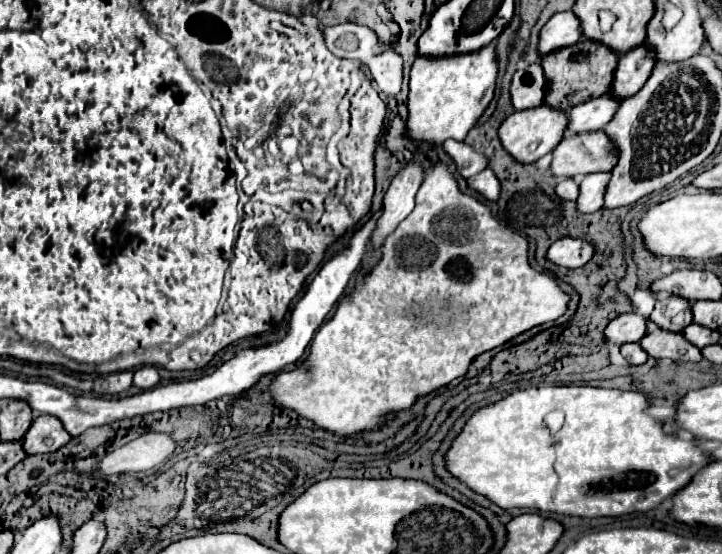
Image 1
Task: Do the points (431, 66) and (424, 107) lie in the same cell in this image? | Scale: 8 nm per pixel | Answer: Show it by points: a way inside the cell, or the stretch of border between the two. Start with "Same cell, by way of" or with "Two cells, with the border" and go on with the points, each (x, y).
Same cell, by way of (436, 89)

